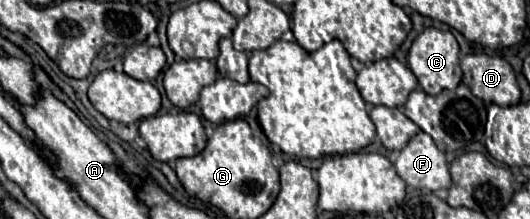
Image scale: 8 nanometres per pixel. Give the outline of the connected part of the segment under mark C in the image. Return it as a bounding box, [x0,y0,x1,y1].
[407,28,461,94]

